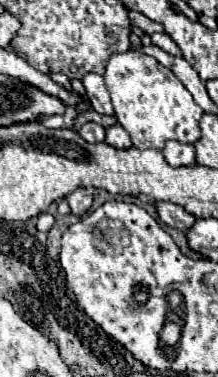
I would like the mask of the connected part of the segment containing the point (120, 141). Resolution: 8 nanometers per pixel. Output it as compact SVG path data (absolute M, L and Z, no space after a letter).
M114 124L114 126L106 128L106 140L104 142L108 146L114 146L114 148L130 148L132 146L128 132L120 124Z

